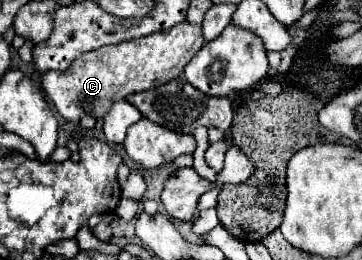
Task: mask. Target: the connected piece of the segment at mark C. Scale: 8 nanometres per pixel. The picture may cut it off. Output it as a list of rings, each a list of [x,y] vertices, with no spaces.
[[[181,22],[175,28],[167,30],[167,32],[155,32],[137,40],[129,40],[129,42],[119,42],[115,46],[101,46],[99,50],[91,50],[91,52],[83,52],[81,56],[77,56],[77,60],[71,62],[71,66],[63,72],[55,72],[49,70],[41,76],[41,88],[45,92],[45,96],[49,98],[49,102],[55,106],[55,110],[67,120],[67,122],[77,122],[83,116],[93,116],[95,120],[105,118],[109,108],[117,102],[117,100],[125,100],[129,94],[133,92],[143,92],[143,90],[151,90],[157,88],[161,84],[167,84],[169,80],[177,78],[183,68],[189,64],[189,60],[203,48],[205,40],[201,36],[201,26],[189,24],[189,22]]]

